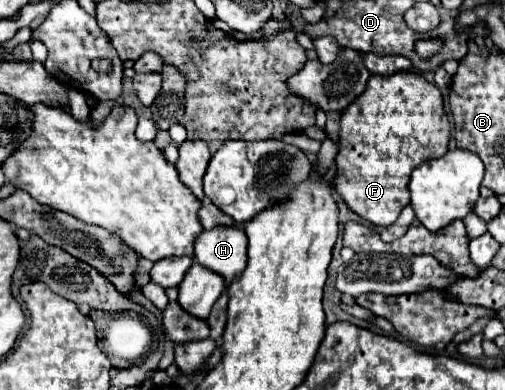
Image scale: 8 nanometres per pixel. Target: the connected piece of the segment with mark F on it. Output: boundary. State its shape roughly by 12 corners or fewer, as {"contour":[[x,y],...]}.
{"contour":[[422,74],[370,76],[342,112],[334,190],[374,226],[450,122]]}

